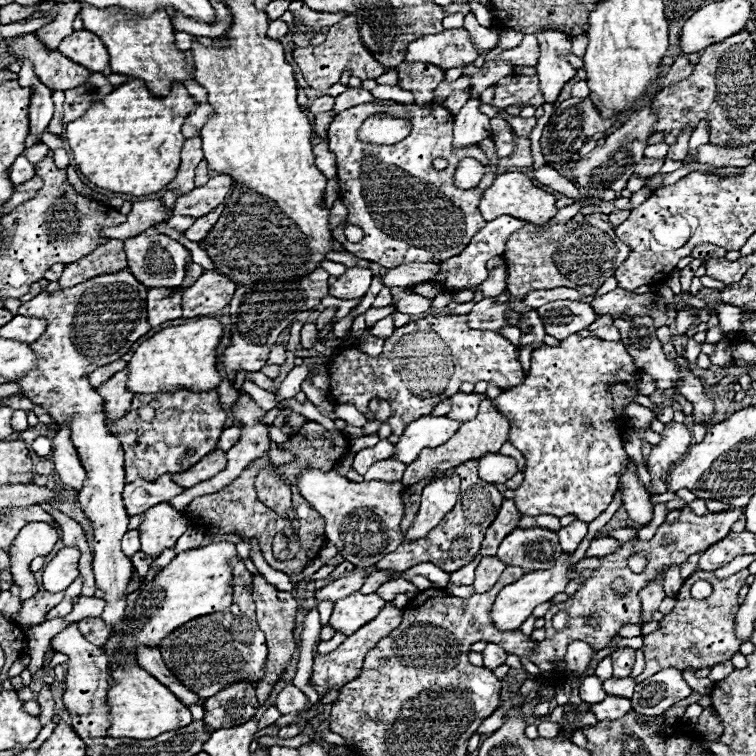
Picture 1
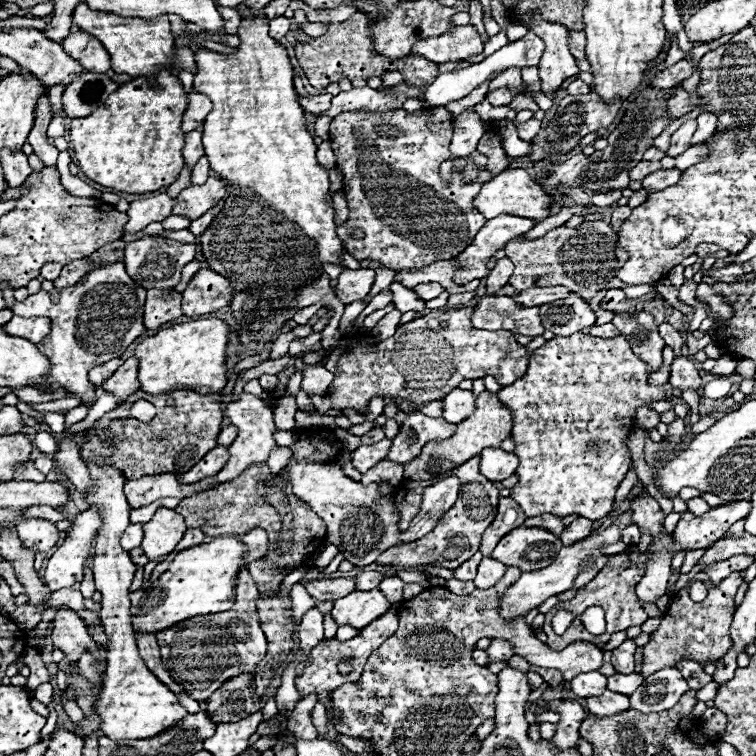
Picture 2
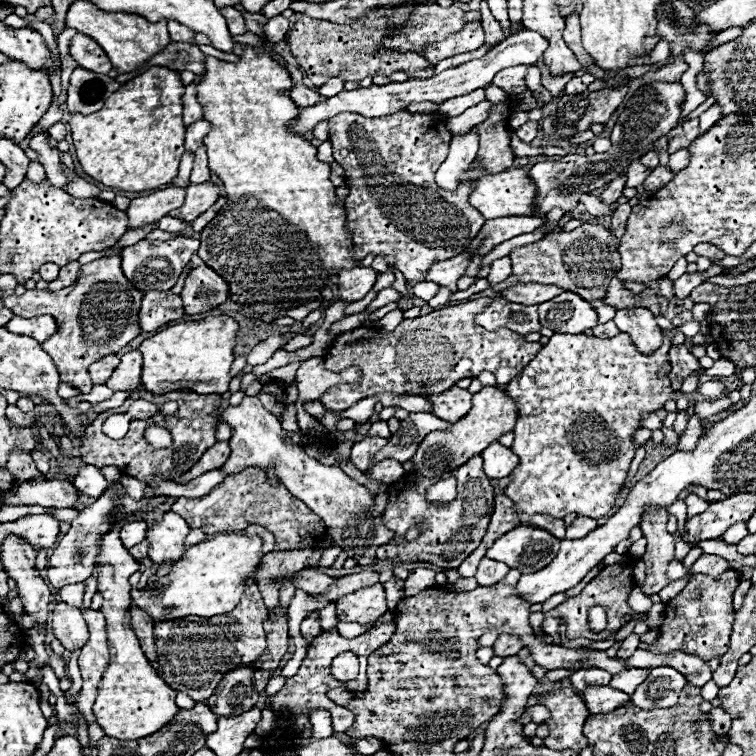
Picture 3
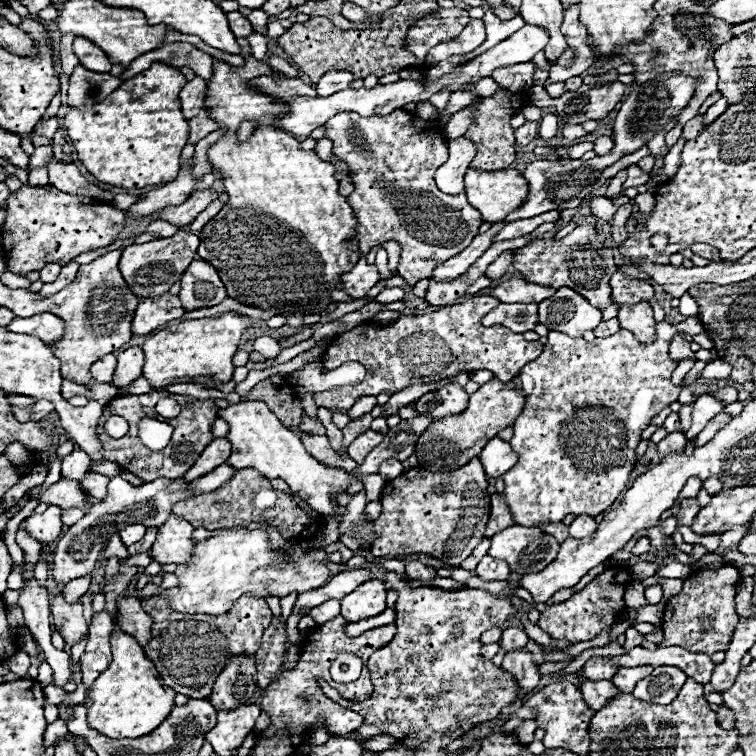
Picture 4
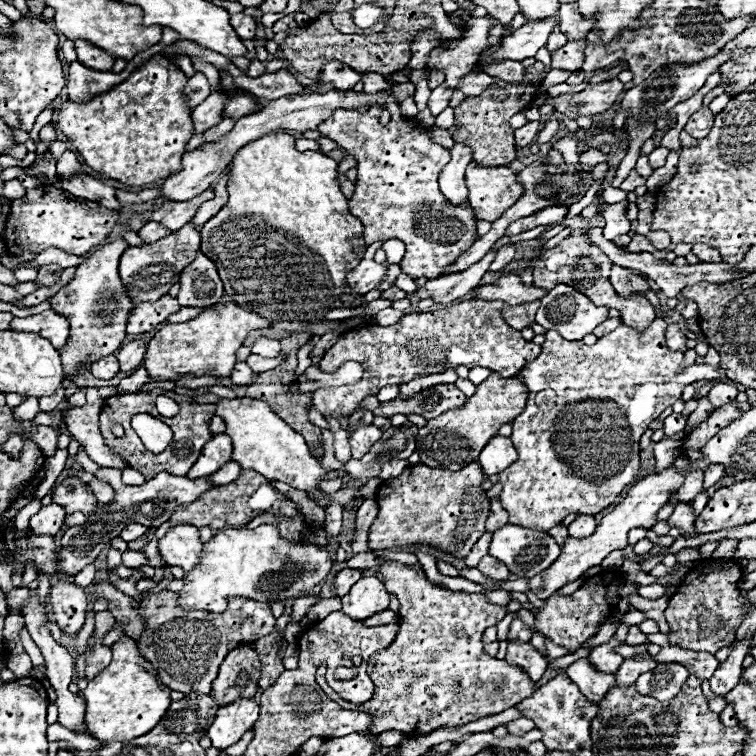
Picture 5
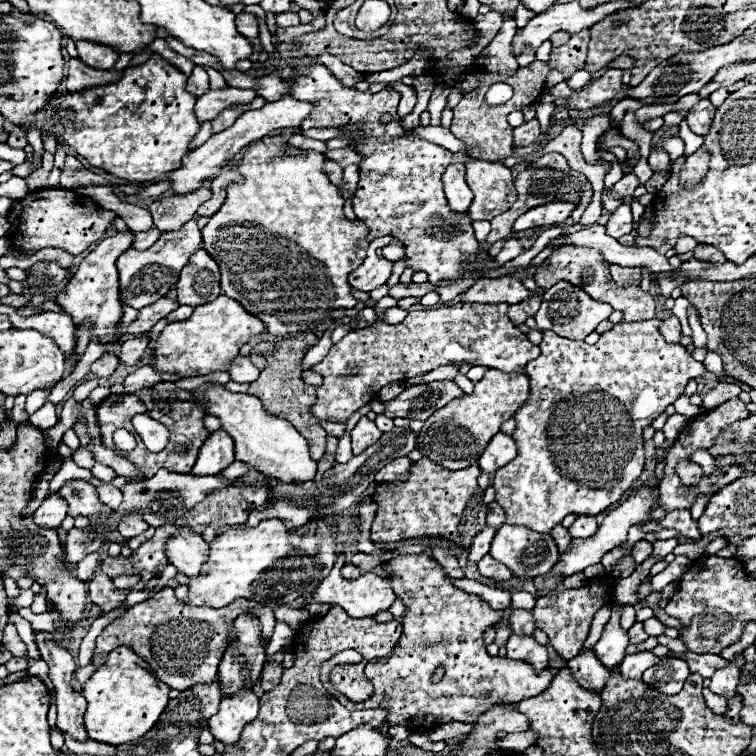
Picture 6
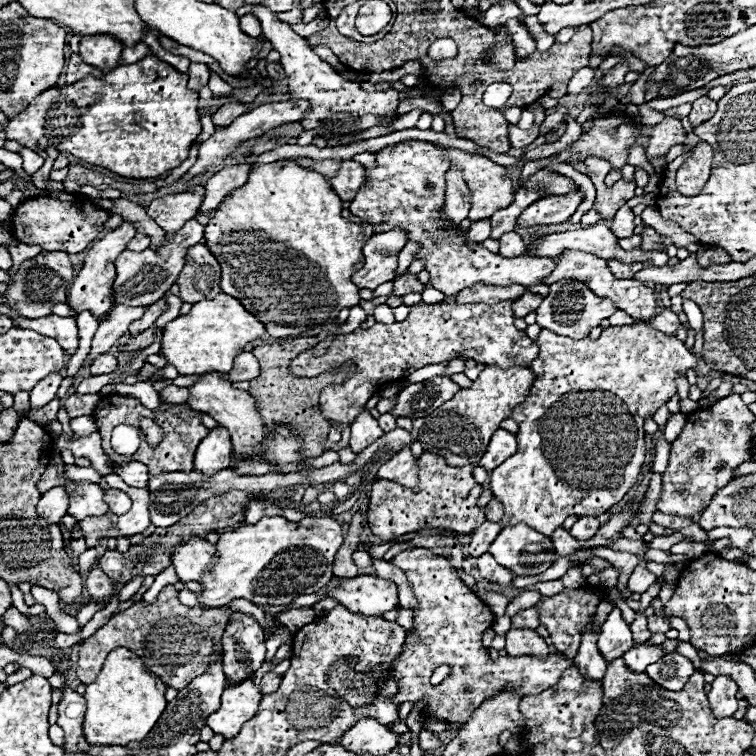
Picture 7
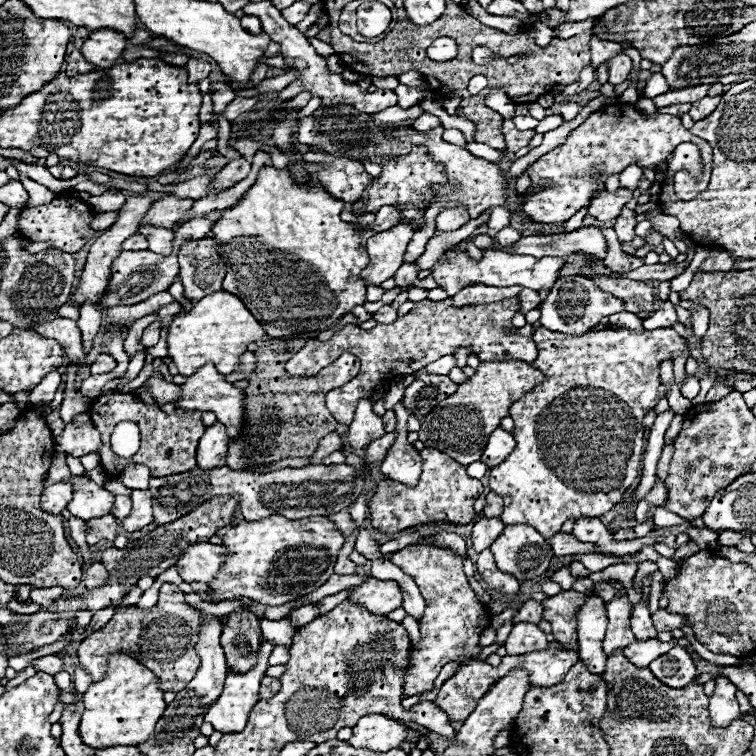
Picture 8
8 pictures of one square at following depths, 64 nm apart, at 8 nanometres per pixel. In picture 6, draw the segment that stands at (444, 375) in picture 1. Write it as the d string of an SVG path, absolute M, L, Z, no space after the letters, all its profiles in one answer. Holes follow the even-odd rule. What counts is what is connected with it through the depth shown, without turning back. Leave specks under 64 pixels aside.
M454 304L454 306L442 306L442 308L420 308L408 312L404 322L400 324L384 324L374 322L368 328L352 330L348 332L340 342L336 342L326 358L312 366L314 372L328 374L324 376L324 384L316 390L316 404L312 406L312 414L320 420L338 420L346 422L358 408L362 408L366 402L370 402L376 392L390 384L390 382L402 382L410 380L414 376L420 376L424 372L436 370L442 364L472 364L472 366L486 366L486 368L500 368L502 372L522 372L528 360L534 360L540 356L540 348L532 346L532 342L522 334L506 316L508 304ZM346 364L356 364L360 368L358 376L342 378L338 374L344 374Z

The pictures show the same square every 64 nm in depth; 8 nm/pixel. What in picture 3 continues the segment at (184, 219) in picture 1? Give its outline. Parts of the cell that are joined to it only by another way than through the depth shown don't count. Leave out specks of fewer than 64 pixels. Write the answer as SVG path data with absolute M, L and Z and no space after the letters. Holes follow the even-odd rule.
M164 216L162 220L158 220L160 224L160 230L166 230L166 232L182 232L182 228L186 228L188 224L184 224L184 220L176 220L172 216Z

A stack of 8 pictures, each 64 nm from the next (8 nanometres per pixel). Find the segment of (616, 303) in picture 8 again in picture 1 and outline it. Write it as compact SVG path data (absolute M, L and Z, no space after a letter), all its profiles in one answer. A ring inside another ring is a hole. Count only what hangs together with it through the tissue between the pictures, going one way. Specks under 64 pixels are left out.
M558 300L544 304L542 308L538 308L538 314L546 328L546 334L556 340L564 340L570 334L588 328L596 320L596 314L590 304L572 300Z

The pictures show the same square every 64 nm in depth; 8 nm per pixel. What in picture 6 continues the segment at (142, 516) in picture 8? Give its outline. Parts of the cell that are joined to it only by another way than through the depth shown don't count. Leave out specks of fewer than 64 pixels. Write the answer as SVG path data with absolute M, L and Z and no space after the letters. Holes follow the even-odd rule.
M140 512L126 514L126 516L122 518L122 522L120 522L120 528L118 528L118 532L120 532L126 540L130 540L130 538L134 538L134 536L140 536L144 530L148 530L148 524L142 520Z

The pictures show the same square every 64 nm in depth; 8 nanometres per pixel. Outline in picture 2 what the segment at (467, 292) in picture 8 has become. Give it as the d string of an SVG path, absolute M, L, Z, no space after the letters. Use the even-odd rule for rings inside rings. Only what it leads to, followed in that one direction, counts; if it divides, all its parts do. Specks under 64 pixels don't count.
M550 286L550 288L528 288L516 296L512 296L516 302L520 302L526 308L548 304L552 300L560 300L560 296L572 296L572 292L564 286Z

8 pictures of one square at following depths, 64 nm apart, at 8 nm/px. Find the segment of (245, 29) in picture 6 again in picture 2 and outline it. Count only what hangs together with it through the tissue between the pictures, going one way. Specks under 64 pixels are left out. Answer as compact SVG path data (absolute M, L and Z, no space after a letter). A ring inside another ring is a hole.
M218 6L220 16L224 18L224 32L226 34L236 34L238 26L240 26L240 14L236 8L226 8L226 6Z

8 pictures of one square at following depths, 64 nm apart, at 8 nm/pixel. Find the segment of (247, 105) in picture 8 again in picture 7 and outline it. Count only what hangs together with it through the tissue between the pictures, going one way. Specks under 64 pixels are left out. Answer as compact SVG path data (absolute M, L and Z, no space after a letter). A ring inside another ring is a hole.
M230 102L224 104L214 116L212 116L212 122L216 124L216 128L226 128L230 126L240 114L248 112L250 110L250 104L242 102Z

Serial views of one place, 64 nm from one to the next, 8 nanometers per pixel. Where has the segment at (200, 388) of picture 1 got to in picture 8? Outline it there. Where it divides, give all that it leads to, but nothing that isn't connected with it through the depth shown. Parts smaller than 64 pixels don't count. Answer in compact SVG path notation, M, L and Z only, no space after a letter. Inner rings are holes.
M220 290L212 296L204 296L190 312L176 316L168 324L168 358L178 366L182 376L190 376L208 362L212 362L220 374L230 374L238 366L238 358L246 352L246 346L260 340L264 334L262 324L250 310L236 296Z

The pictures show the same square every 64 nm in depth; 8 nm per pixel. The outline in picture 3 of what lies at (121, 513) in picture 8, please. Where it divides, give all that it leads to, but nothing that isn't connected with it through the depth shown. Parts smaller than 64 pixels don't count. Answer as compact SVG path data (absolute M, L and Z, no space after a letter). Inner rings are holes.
M84 464L78 470L78 474L72 478L72 482L76 484L76 488L80 488L80 494L86 494L92 498L98 498L108 488L108 482L100 474L100 470L94 466L88 466L88 464Z

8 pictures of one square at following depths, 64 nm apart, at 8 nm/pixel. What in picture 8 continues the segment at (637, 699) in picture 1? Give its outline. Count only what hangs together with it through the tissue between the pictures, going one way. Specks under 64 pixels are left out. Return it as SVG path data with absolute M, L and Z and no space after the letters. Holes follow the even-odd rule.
M674 646L670 652L656 658L648 668L662 684L670 688L684 688L690 680L698 676L692 658L682 646Z

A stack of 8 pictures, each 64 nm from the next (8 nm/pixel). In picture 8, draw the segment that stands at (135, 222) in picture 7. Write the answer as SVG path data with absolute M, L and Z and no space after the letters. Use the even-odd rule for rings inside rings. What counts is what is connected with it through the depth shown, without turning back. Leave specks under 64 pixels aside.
M140 226L138 232L148 238L152 252L166 254L166 256L172 252L172 240L174 240L174 232L172 230L152 228L152 226Z

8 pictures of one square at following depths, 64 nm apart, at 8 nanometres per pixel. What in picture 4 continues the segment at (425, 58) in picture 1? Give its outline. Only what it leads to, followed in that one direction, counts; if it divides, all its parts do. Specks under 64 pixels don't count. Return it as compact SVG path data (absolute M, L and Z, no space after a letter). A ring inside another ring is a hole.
M470 20L460 36L456 36L454 40L448 40L444 44L436 44L436 48L430 48L430 52L426 56L426 64L434 66L440 60L446 60L448 56L456 56L456 54L464 56L464 54L476 50L484 42L484 38L486 38L486 34L484 34L482 20Z

